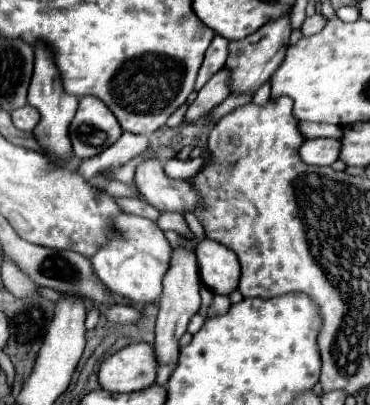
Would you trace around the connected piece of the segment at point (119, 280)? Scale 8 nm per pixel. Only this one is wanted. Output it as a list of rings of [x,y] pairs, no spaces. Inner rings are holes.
[[[129,213],[115,219],[115,231],[117,237],[91,257],[97,277],[103,281],[103,285],[107,285],[107,289],[111,289],[111,293],[127,299],[133,307],[143,309],[149,303],[157,303],[163,295],[163,277],[173,255],[165,233],[157,227],[157,223]]]

